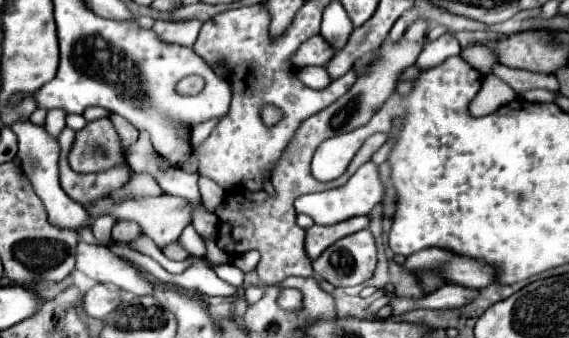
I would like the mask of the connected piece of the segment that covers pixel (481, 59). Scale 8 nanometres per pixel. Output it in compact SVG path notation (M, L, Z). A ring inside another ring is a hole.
M477 45L465 47L465 49L461 51L461 57L463 57L471 67L479 69L479 73L483 73L483 75L491 73L493 63L495 63L495 65L499 63L497 53L489 53L489 47L483 47L483 45L481 45L481 47L477 47Z

